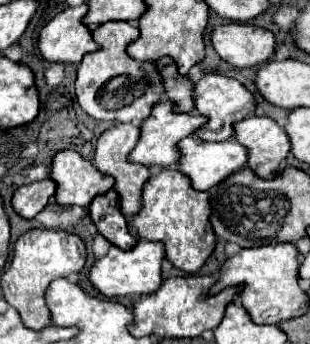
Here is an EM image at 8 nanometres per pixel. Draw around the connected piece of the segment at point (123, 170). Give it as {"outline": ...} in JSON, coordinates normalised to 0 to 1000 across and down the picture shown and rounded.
{"outline":[[[384,358],[384,363],[365,363],[358,375],[345,375],[319,410],[313,410],[313,439],[306,439],[306,485],[326,497],[326,503],[345,503],[345,509],[365,509],[371,515],[371,549],[377,561],[390,567],[390,613],[416,631],[435,631],[448,619],[448,602],[455,602],[455,567],[461,567],[461,538],[474,532],[474,520],[487,515],[481,503],[481,485],[468,480],[435,480],[423,468],[410,468],[410,451],[423,445],[423,433],[442,422],[448,410],[448,363],[429,363],[429,358]]]}

